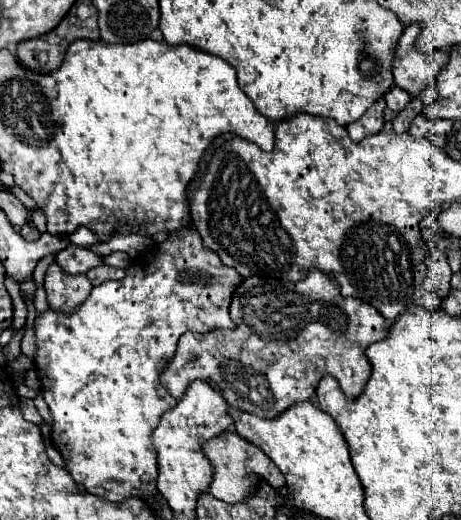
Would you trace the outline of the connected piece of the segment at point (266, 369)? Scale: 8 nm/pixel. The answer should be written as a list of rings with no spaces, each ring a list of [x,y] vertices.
[[[311,270],[301,282],[245,278],[233,296],[231,318],[237,330],[181,336],[175,360],[161,374],[175,400],[183,398],[193,380],[205,380],[221,388],[233,408],[277,418],[289,406],[311,400],[323,376],[333,376],[347,398],[357,398],[371,376],[365,350],[389,334],[389,324],[377,308],[357,298],[343,298],[319,270]]]

